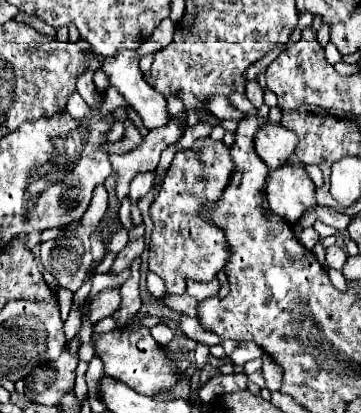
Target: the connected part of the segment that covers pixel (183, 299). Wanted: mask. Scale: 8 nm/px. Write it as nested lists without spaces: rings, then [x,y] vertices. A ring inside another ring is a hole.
[[[186,293],[182,295],[166,295],[162,299],[163,308],[166,308],[166,316],[168,311],[184,313],[190,317],[196,317],[198,301]]]

